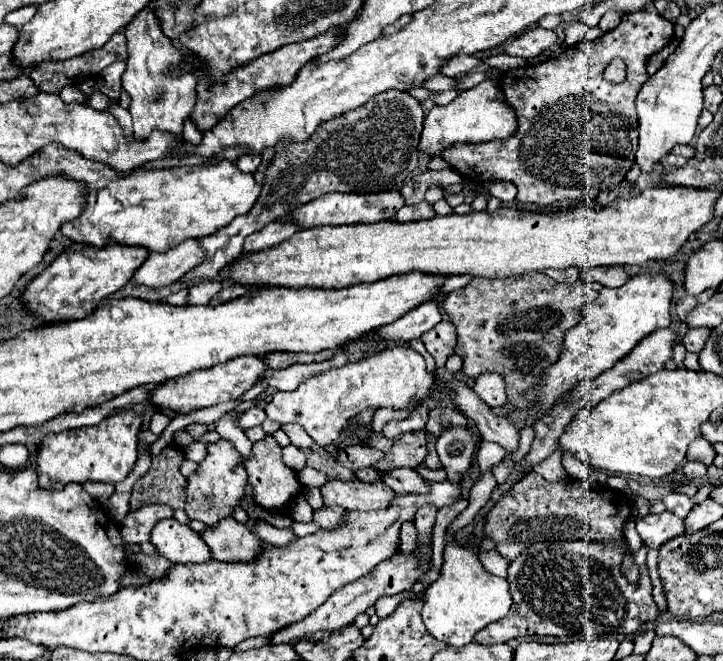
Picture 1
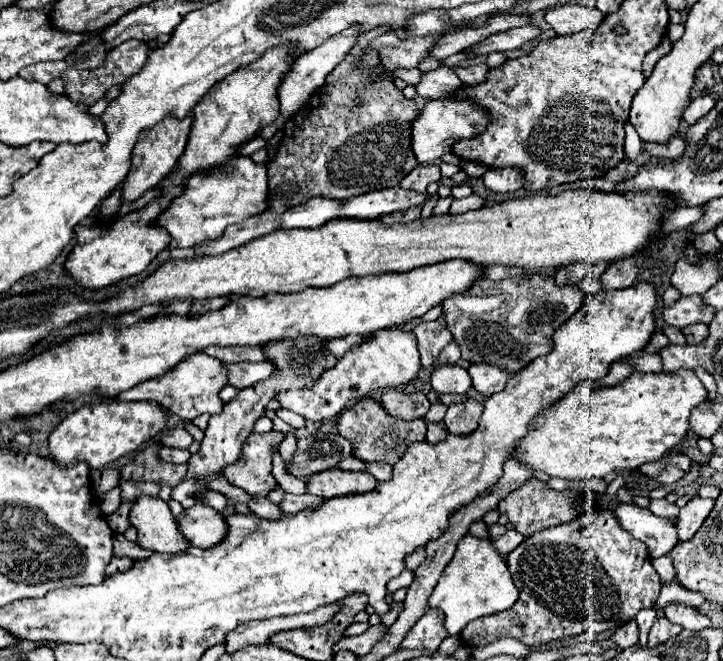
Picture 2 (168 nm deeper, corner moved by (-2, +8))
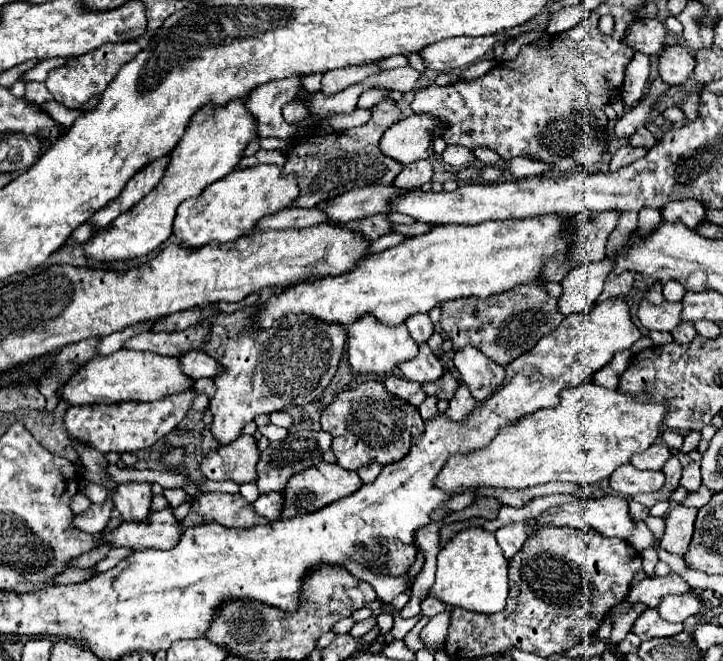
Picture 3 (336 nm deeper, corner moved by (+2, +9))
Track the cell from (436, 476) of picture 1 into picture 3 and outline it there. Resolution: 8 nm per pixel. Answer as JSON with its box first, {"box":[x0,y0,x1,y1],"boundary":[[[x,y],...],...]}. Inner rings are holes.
{"box":[418,397,438,421],"boundary":[[[426,397],[426,399],[424,399],[424,403],[418,407],[418,411],[420,411],[420,415],[422,415],[422,419],[424,419],[424,421],[428,421],[428,419],[432,419],[432,417],[436,417],[436,415],[438,415],[436,403],[438,403],[438,399],[436,399],[436,397]]]}

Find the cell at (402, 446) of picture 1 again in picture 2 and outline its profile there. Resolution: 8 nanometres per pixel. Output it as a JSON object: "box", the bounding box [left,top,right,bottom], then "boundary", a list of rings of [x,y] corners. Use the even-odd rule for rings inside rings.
{"box":[336,398,426,464],"boundary":[[[364,398],[360,402],[356,402],[352,408],[346,408],[342,412],[342,416],[338,418],[336,424],[338,434],[342,434],[346,440],[352,442],[352,456],[356,456],[362,462],[386,462],[386,464],[396,464],[404,452],[408,450],[408,446],[412,442],[422,442],[426,440],[426,422],[420,420],[412,420],[412,422],[404,422],[404,420],[396,420],[392,416],[386,416],[384,408],[380,408],[380,402],[374,398]]]}

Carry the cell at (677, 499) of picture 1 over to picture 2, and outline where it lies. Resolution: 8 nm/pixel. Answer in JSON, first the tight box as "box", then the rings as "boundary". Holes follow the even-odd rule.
{"box":[648,500,678,518],"boundary":[[[650,500],[648,504],[652,508],[652,512],[656,512],[660,518],[670,518],[670,516],[676,516],[678,514],[678,506],[676,504],[670,504],[666,500]]]}

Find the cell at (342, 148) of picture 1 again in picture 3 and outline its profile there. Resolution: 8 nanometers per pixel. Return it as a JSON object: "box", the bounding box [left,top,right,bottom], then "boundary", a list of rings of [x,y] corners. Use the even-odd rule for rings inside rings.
{"box":[282,99,404,207],"boundary":[[[382,99],[370,111],[372,117],[362,127],[326,135],[318,125],[314,125],[308,127],[302,135],[294,135],[296,143],[286,149],[286,163],[282,167],[282,177],[294,175],[300,187],[300,195],[290,203],[290,207],[316,207],[316,203],[328,201],[356,187],[392,185],[404,165],[384,155],[378,141],[384,131],[400,119],[400,107],[394,99]]]}

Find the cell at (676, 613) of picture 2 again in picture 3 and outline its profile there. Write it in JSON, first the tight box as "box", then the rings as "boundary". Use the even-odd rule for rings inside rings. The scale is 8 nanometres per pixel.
{"box":[658,593,702,623],"boundary":[[[692,593],[682,595],[666,595],[658,607],[660,615],[670,623],[684,623],[688,617],[702,611],[702,601]]]}

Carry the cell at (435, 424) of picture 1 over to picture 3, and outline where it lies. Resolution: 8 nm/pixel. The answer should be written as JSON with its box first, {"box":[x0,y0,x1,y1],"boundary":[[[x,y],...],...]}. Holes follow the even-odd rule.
{"box":[422,371,460,401],"boundary":[[[446,371],[444,379],[440,379],[440,383],[424,383],[422,391],[426,395],[434,395],[436,399],[448,399],[450,401],[454,397],[454,393],[456,393],[458,387],[460,387],[460,383],[452,377],[450,371]]]}

